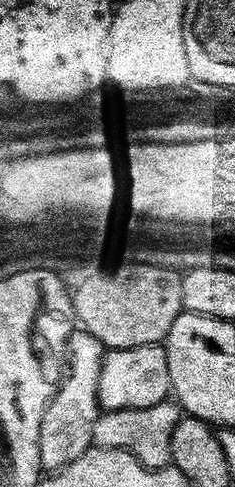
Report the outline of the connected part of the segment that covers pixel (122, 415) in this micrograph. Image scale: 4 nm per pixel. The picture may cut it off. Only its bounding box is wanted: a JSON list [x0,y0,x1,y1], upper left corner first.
[93,400,183,470]

